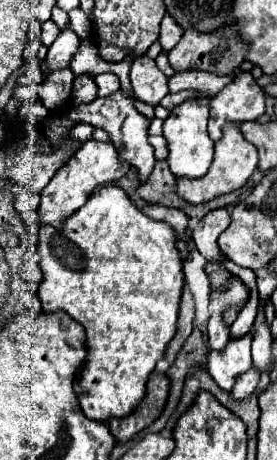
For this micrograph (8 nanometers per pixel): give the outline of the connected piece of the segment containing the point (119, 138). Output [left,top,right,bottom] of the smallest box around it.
[66,90,156,184]

